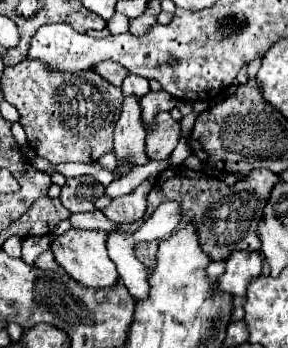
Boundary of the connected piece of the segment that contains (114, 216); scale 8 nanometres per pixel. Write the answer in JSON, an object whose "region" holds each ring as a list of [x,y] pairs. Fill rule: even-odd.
{"region":[[[149,178],[139,188],[135,188],[135,192],[131,192],[129,196],[113,198],[111,204],[107,208],[103,208],[103,214],[115,224],[141,220],[145,214],[145,198],[147,198],[147,192],[151,190],[151,186],[153,186],[153,180]]]}

